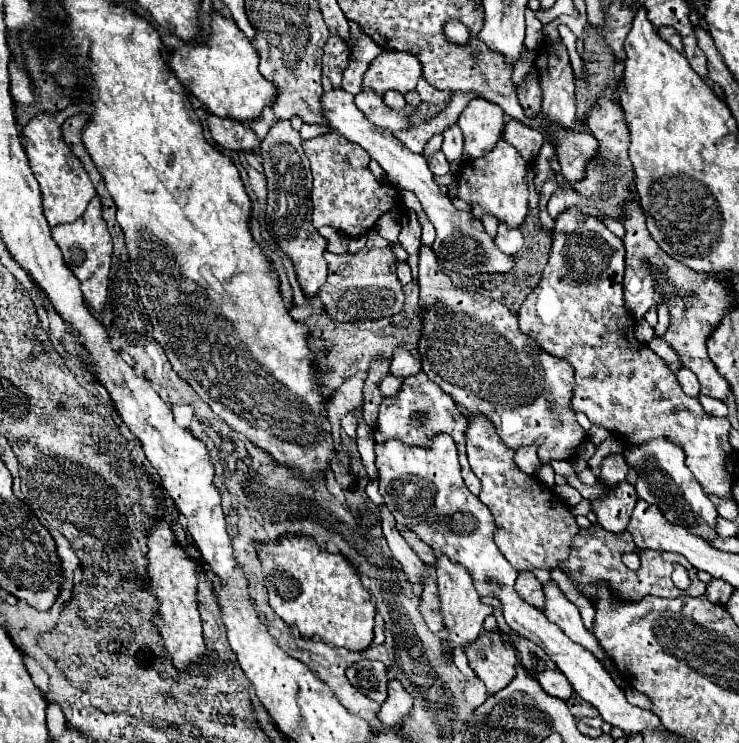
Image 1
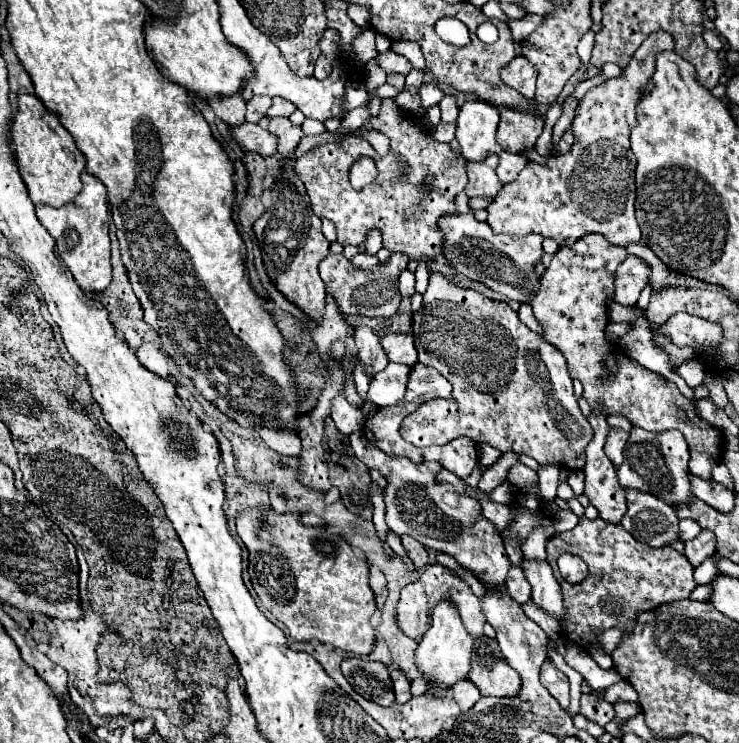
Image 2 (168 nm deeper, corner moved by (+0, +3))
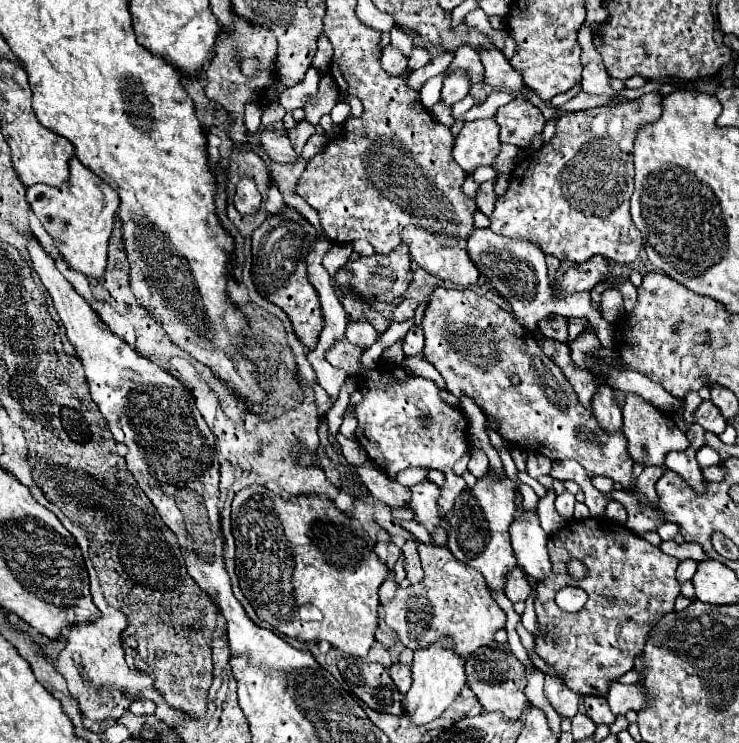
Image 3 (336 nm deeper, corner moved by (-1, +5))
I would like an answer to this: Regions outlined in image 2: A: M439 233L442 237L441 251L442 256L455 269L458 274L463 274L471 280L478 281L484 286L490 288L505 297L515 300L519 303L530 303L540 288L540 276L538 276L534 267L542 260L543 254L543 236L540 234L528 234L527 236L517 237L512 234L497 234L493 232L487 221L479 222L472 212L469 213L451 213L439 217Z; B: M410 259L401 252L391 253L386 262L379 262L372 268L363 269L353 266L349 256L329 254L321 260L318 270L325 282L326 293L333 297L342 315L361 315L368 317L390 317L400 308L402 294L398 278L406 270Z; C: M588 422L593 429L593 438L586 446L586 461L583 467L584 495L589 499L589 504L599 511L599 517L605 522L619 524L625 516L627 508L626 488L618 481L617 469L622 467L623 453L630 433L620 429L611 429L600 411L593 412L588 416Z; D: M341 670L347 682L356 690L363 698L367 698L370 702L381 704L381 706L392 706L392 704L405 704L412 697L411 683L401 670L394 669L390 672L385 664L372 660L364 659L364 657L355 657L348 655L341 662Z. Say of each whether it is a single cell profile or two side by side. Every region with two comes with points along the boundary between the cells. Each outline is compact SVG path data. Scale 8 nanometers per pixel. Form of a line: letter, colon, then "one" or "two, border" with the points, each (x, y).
A: one
B: one
C: two, border (610, 428), (606, 435), (603, 450), (608, 460), (616, 469)
D: two, border (390, 672), (389, 676), (393, 686), (394, 702)

